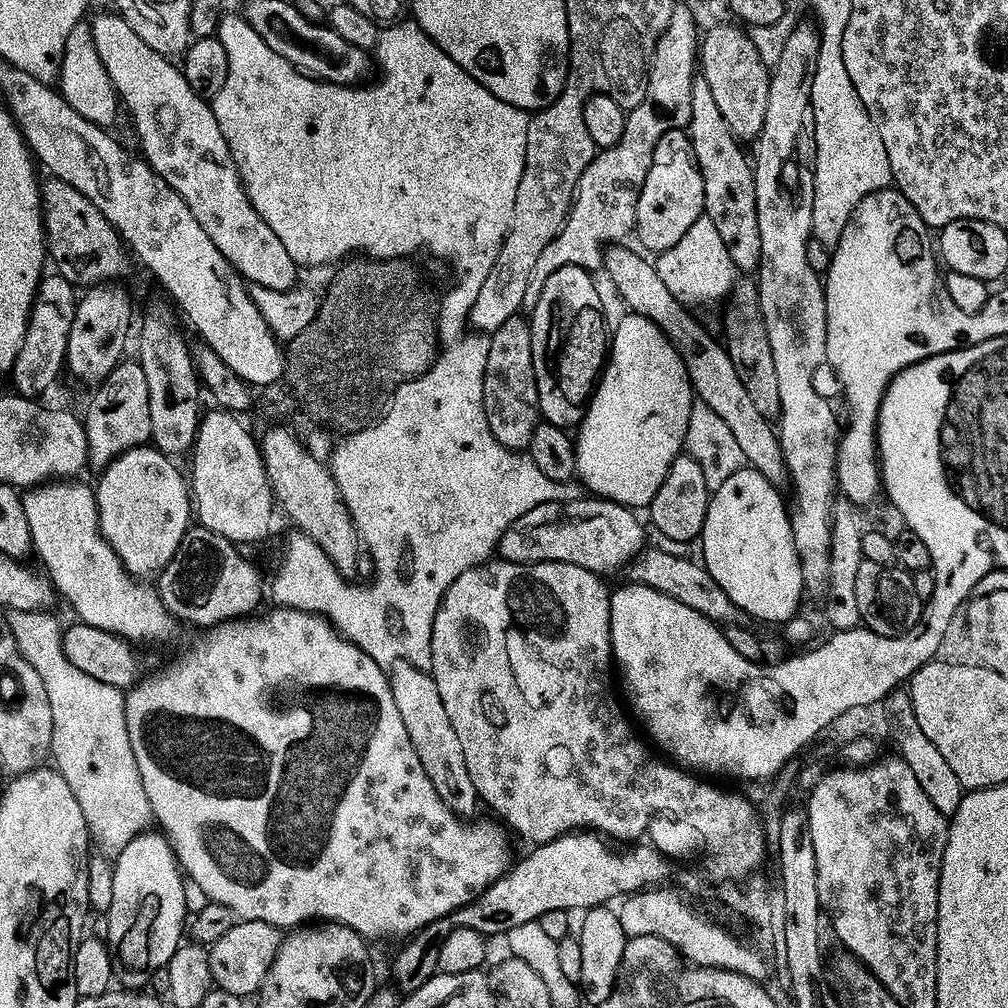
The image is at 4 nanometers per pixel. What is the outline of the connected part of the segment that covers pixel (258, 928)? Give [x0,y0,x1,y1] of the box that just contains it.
[208,920,282,998]

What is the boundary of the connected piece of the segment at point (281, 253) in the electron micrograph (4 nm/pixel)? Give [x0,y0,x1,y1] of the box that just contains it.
[90,12,298,291]

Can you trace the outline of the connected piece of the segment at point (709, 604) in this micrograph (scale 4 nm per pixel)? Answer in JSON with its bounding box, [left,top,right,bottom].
[630,547,746,626]

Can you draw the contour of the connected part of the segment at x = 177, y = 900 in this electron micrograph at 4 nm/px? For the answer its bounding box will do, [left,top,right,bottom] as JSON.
[106,830,188,990]

